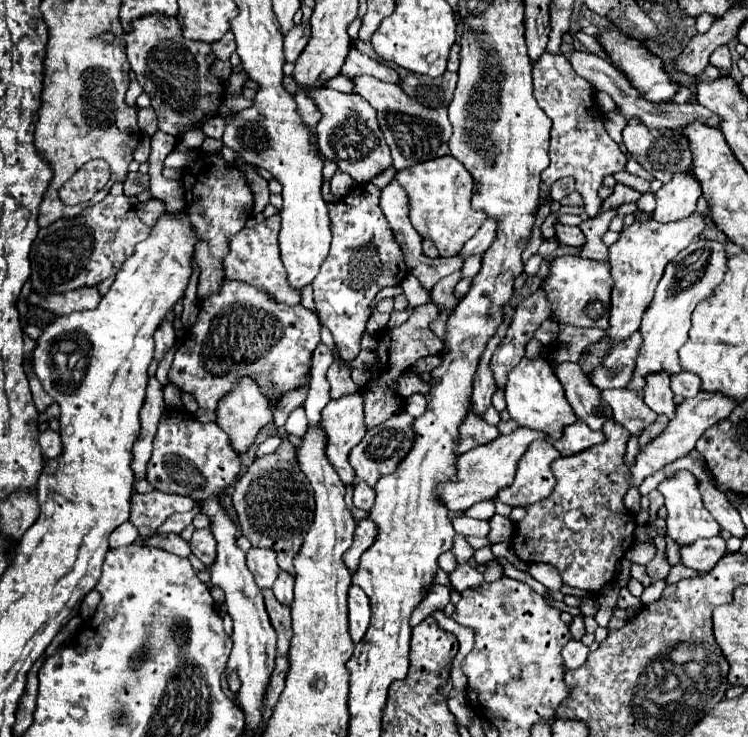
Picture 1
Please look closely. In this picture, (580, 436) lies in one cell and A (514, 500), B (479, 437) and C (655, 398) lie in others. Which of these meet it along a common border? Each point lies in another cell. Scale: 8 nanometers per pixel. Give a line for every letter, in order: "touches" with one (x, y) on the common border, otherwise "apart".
A: touches (556, 448)
B: apart
C: apart

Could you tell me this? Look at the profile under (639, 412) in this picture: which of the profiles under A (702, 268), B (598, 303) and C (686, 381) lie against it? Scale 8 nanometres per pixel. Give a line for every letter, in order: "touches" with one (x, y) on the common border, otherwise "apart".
A: touches (633, 391)
B: apart
C: apart

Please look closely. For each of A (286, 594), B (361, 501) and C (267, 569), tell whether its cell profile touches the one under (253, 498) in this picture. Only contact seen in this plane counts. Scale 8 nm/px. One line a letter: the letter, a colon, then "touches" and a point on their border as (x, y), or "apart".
A: touches (286, 571)
B: apart
C: touches (272, 550)

